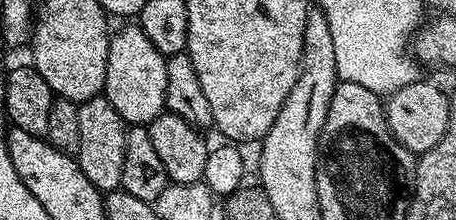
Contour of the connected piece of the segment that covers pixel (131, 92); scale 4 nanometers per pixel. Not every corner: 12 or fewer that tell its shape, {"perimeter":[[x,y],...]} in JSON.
{"perimeter":[[140,24],[112,34],[103,94],[126,126],[166,112],[167,58]]}

